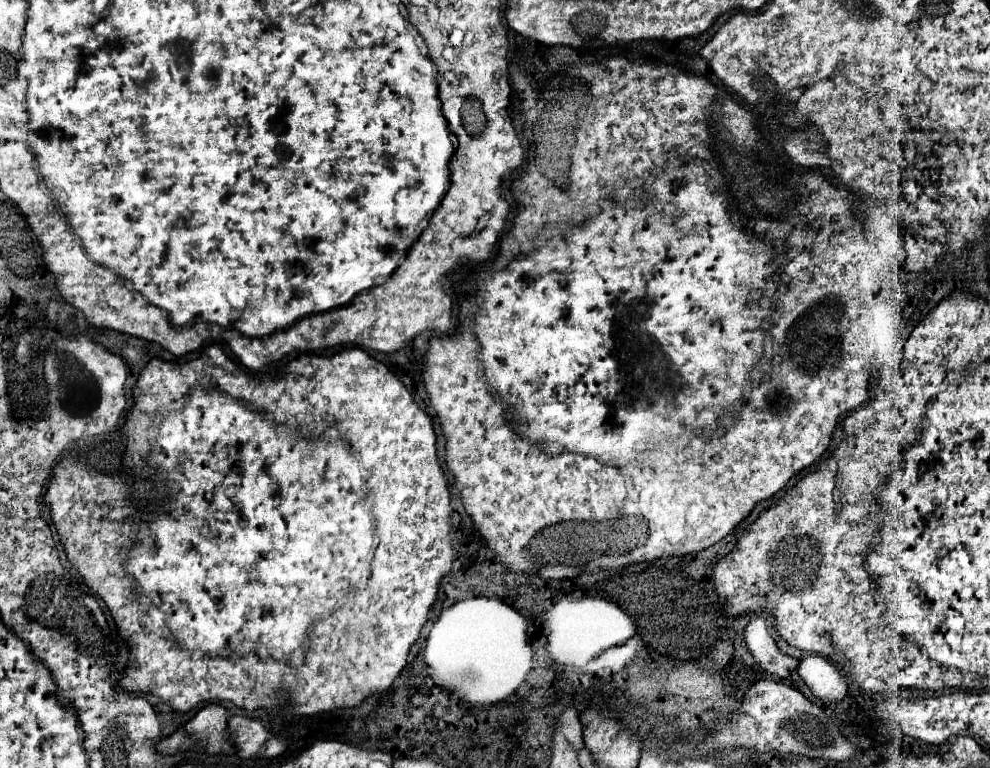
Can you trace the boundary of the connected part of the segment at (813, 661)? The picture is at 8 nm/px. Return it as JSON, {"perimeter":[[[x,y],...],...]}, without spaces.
{"perimeter":[[[808,655],[806,659],[802,659],[798,665],[798,675],[804,679],[808,689],[824,703],[842,701],[846,697],[848,687],[844,675],[820,655]]]}

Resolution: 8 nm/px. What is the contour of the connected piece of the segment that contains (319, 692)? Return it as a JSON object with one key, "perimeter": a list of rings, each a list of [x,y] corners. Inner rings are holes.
{"perimeter":[[[214,343],[214,344],[212,344],[212,346],[207,346],[207,347],[206,347],[206,349],[204,349],[204,351],[202,351],[202,354],[201,354],[201,355],[200,355],[200,357],[198,357],[198,358],[197,358],[197,359],[194,359],[194,361],[190,361],[190,363],[179,363],[179,362],[177,362],[177,361],[176,361],[176,362],[175,362],[175,361],[162,361],[162,359],[152,359],[152,361],[149,361],[149,362],[148,362],[148,365],[146,365],[146,367],[144,367],[144,369],[142,369],[142,373],[140,373],[140,377],[138,377],[138,381],[136,381],[136,385],[134,385],[134,401],[136,401],[136,403],[134,403],[134,407],[132,407],[132,411],[130,411],[130,415],[128,415],[128,423],[126,423],[126,425],[123,425],[123,426],[122,426],[122,427],[121,427],[121,434],[122,434],[122,437],[123,437],[123,448],[122,448],[122,453],[124,453],[124,454],[121,454],[121,456],[120,456],[120,457],[121,457],[121,459],[120,459],[120,464],[119,464],[119,469],[118,469],[118,470],[119,470],[119,471],[118,471],[118,474],[113,474],[113,473],[117,473],[117,472],[112,472],[112,471],[105,471],[105,470],[102,470],[102,469],[99,469],[99,468],[96,468],[96,467],[94,467],[94,466],[92,466],[92,465],[90,465],[90,464],[89,464],[89,463],[88,463],[88,461],[87,461],[87,458],[88,458],[88,457],[87,457],[87,456],[88,456],[88,454],[89,454],[89,453],[90,453],[90,452],[91,452],[91,451],[92,451],[92,450],[93,450],[93,448],[92,448],[92,447],[91,447],[91,446],[86,446],[86,447],[83,447],[83,448],[80,448],[80,449],[75,449],[75,450],[72,450],[72,451],[70,451],[70,452],[69,452],[69,453],[68,453],[68,454],[66,454],[66,457],[64,457],[64,459],[61,459],[61,460],[60,460],[60,462],[59,462],[59,463],[58,463],[58,464],[57,464],[57,465],[56,465],[56,467],[54,467],[54,479],[52,479],[52,483],[50,483],[50,487],[48,487],[48,493],[46,493],[46,505],[48,505],[48,507],[50,507],[50,509],[52,509],[52,521],[54,521],[54,525],[56,525],[56,531],[58,531],[58,535],[60,535],[60,543],[62,543],[62,545],[64,545],[64,551],[66,551],[66,557],[68,557],[68,561],[70,561],[70,563],[72,563],[72,565],[74,565],[74,567],[76,567],[76,569],[78,569],[78,573],[80,573],[80,575],[82,575],[82,577],[84,577],[84,583],[86,583],[86,585],[88,585],[88,587],[90,587],[90,589],[94,589],[94,593],[96,593],[96,595],[98,595],[98,597],[102,597],[102,601],[104,601],[104,603],[106,603],[106,607],[108,607],[108,609],[110,609],[110,613],[112,613],[112,617],[114,617],[114,621],[116,621],[116,627],[118,627],[118,633],[120,633],[120,637],[124,637],[124,639],[126,639],[126,641],[128,641],[128,643],[130,643],[130,663],[128,663],[128,667],[126,667],[126,671],[124,671],[124,673],[122,673],[122,677],[120,677],[120,681],[118,681],[118,683],[120,683],[120,687],[122,687],[122,689],[124,689],[124,691],[142,691],[142,693],[152,693],[152,695],[158,695],[158,697],[160,697],[160,699],[162,699],[162,701],[166,701],[166,703],[168,703],[168,705],[170,705],[170,707],[172,707],[172,709],[174,709],[174,711],[180,711],[180,713],[186,713],[186,711],[190,711],[190,709],[192,709],[192,707],[194,707],[194,705],[198,705],[198,703],[200,703],[200,701],[234,701],[234,703],[236,703],[236,705],[238,705],[238,707],[244,707],[244,709],[248,709],[248,711],[254,711],[254,709],[258,709],[258,707],[264,707],[264,709],[268,709],[268,711],[270,711],[270,713],[276,713],[276,707],[278,707],[278,705],[282,705],[282,703],[284,703],[284,699],[286,699],[286,695],[288,695],[288,697],[292,697],[292,711],[290,711],[290,713],[288,713],[288,719],[292,719],[292,717],[300,717],[300,715],[314,715],[314,713],[320,713],[320,711],[332,711],[332,709],[340,709],[340,707],[356,707],[356,705],[360,705],[360,703],[362,703],[362,701],[364,701],[364,699],[366,699],[366,697],[368,697],[368,695],[372,695],[372,693],[378,693],[378,691],[386,691],[386,689],[388,689],[388,687],[390,687],[390,685],[392,685],[392,681],[394,681],[394,679],[396,679],[396,677],[398,677],[398,675],[400,675],[400,671],[402,671],[402,669],[404,669],[404,665],[406,665],[406,657],[408,657],[408,649],[410,649],[410,645],[412,645],[412,643],[414,643],[414,641],[416,641],[416,639],[418,639],[418,633],[420,633],[420,629],[422,629],[422,625],[424,625],[424,623],[426,623],[426,619],[428,619],[428,611],[430,611],[430,607],[432,607],[432,605],[434,605],[434,601],[436,601],[436,591],[438,591],[438,587],[440,587],[440,581],[442,581],[442,577],[444,577],[444,575],[448,575],[448,571],[450,571],[450,567],[452,567],[452,543],[450,543],[450,513],[452,513],[452,509],[450,509],[450,493],[448,493],[448,483],[446,483],[446,477],[444,477],[444,471],[442,471],[442,469],[440,469],[440,465],[438,465],[438,459],[436,459],[436,435],[434,435],[434,429],[432,429],[432,419],[430,419],[430,417],[428,417],[428,415],[426,415],[426,413],[424,413],[424,411],[422,411],[422,409],[418,409],[418,405],[416,405],[416,403],[414,403],[414,401],[412,401],[412,395],[410,395],[410,393],[408,393],[408,391],[406,391],[406,387],[404,387],[404,385],[402,385],[402,383],[400,383],[400,381],[398,381],[398,377],[396,377],[396,375],[394,375],[394,373],[392,373],[392,371],[390,371],[390,369],[388,369],[388,367],[386,367],[386,365],[382,365],[382,363],[380,363],[380,361],[376,361],[376,359],[372,359],[372,357],[370,357],[370,355],[368,355],[368,353],[366,353],[366,351],[362,351],[362,349],[358,349],[358,347],[352,347],[352,349],[342,349],[342,351],[338,351],[338,353],[334,353],[334,355],[330,355],[330,357],[318,357],[318,355],[298,355],[298,357],[296,357],[296,359],[292,359],[292,361],[290,361],[290,363],[288,363],[288,365],[286,365],[286,369],[282,369],[282,373],[280,373],[280,377],[278,377],[278,379],[272,379],[272,377],[264,377],[264,379],[258,379],[258,377],[254,377],[254,375],[252,375],[252,373],[248,373],[248,370],[247,370],[247,369],[246,369],[246,368],[245,368],[245,367],[242,367],[242,365],[241,365],[241,368],[240,368],[240,365],[239,365],[239,364],[238,364],[238,363],[237,363],[237,362],[236,362],[236,361],[234,361],[234,360],[232,360],[232,358],[231,358],[231,357],[228,357],[228,355],[226,355],[226,351],[224,351],[224,347],[222,347],[222,345],[220,345],[220,343]],[[326,429],[328,429],[328,437],[326,437],[326,439],[316,439],[316,437],[322,437],[322,435],[324,435],[324,431],[326,431]],[[135,477],[137,477],[137,479],[138,479],[138,480],[139,480],[139,481],[142,481],[142,482],[145,482],[145,484],[146,484],[146,486],[145,486],[145,495],[143,495],[143,496],[142,496],[142,497],[137,497],[137,500],[141,500],[141,501],[147,501],[147,500],[146,500],[146,499],[145,499],[145,498],[147,498],[147,495],[148,495],[148,497],[149,497],[149,499],[148,499],[148,501],[147,501],[147,502],[141,502],[141,505],[140,505],[140,503],[138,503],[138,504],[137,504],[137,503],[136,503],[136,502],[134,502],[134,500],[132,500],[132,498],[131,498],[131,494],[132,494],[132,492],[133,492],[133,485],[134,485],[134,484],[135,484],[135,483],[136,483],[136,480],[135,480]]]}

